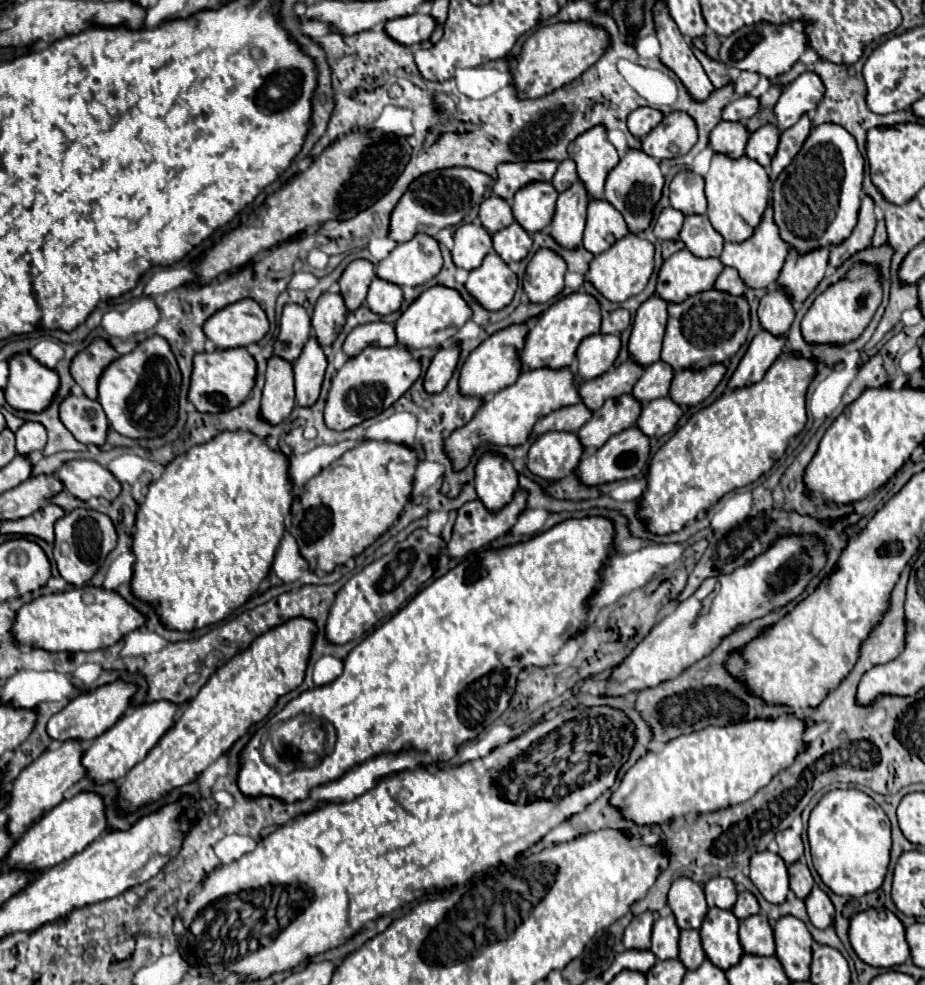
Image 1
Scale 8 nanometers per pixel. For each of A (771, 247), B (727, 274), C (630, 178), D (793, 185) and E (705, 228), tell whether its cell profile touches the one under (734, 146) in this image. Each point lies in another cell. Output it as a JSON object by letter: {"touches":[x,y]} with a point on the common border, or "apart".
{"A":"apart","B":"apart","C":"apart","D":"apart","E":"apart"}

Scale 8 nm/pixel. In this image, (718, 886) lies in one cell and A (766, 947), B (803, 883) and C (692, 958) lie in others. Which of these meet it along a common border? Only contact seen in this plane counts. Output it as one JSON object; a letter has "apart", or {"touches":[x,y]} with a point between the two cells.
{"A":"apart","B":"apart","C":"apart"}

